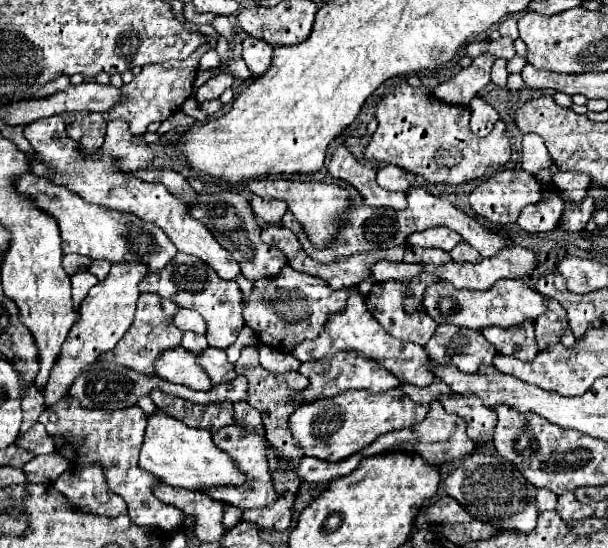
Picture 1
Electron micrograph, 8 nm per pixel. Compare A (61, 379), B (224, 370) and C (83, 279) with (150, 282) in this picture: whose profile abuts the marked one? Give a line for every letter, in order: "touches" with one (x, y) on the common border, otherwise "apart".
A: touches (141, 282)
B: touches (217, 348)
C: apart

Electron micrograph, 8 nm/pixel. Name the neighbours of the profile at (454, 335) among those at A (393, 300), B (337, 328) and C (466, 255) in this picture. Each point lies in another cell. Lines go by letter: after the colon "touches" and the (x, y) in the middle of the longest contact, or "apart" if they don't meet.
A: touches (431, 336)
B: touches (426, 353)
C: apart

